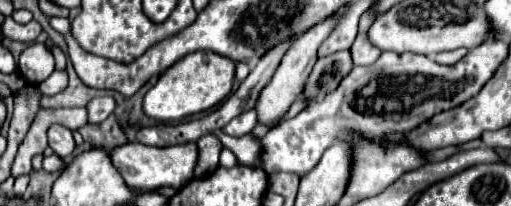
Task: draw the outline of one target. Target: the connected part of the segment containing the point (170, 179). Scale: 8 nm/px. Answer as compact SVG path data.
M126 142L122 146L114 146L108 150L110 160L114 168L122 174L122 178L128 182L128 186L138 190L152 190L158 186L174 186L182 188L188 184L188 180L194 178L194 168L198 162L198 146L192 144L178 144L178 146L144 146L140 142Z

